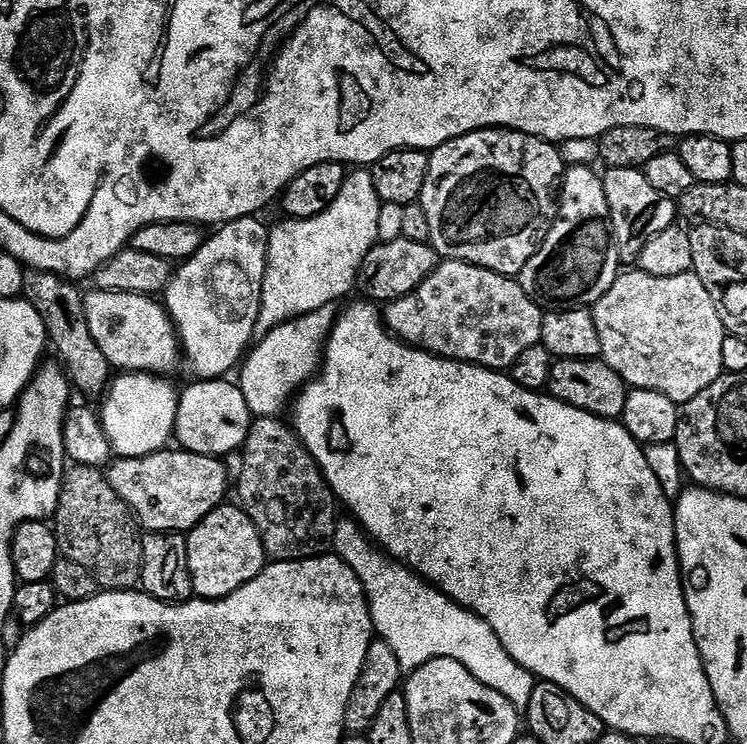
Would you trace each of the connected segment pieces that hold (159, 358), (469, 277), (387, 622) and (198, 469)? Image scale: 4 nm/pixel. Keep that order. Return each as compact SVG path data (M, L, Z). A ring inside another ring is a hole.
M99 290L89 291L84 297L84 305L86 306L86 323L90 326L90 334L94 334L94 342L98 342L98 347L102 349L102 354L106 354L106 362L112 364L113 369L119 370L121 373L126 372L150 372L153 374L172 374L176 368L176 363L182 360L182 349L180 347L180 337L176 335L176 326L168 317L168 309L164 307L159 299L143 296L142 294L122 294L121 292L102 292Z
M445 259L434 270L434 274L430 274L416 290L406 294L402 298L391 301L391 303L383 309L382 319L388 331L391 332L397 340L403 340L405 344L410 344L413 348L420 348L423 352L433 352L435 356L441 356L447 360L460 360L464 364L479 364L482 368L508 370L511 369L513 362L518 358L518 354L522 354L522 350L530 350L530 346L540 343L544 314L545 309L541 308L536 301L529 298L526 294L526 290L522 290L519 279L503 276L494 270L486 270L477 264L468 264L465 260Z
M351 518L337 519L332 548L335 555L344 560L354 574L358 574L358 582L362 582L368 599L375 635L394 650L401 673L410 674L434 658L454 658L462 662L478 682L490 686L490 690L498 690L510 706L517 710L528 709L537 677L510 658L506 646L498 642L498 634L490 630L485 620L454 603L445 592L439 592L405 564L377 548L363 528Z
M172 447L149 456L116 458L106 468L110 486L114 486L114 494L126 502L145 533L187 534L226 500L224 494L228 490L230 473L221 457L194 454Z

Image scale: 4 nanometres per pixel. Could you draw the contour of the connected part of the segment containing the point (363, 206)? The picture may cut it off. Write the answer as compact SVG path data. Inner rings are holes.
M352 170L344 177L338 198L330 202L322 214L309 220L285 219L285 224L273 227L268 234L268 257L264 281L260 291L260 313L256 323L256 336L264 337L270 330L319 308L335 305L335 300L348 296L356 288L356 275L362 266L362 258L378 243L378 210L381 203L378 190L374 190L371 171Z

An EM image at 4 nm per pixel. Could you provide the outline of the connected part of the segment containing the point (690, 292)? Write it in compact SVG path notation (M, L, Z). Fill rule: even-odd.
M628 270L625 276L624 273L617 275L614 286L602 294L591 313L594 326L598 326L598 338L602 341L600 356L611 368L618 370L629 389L658 390L675 404L683 406L725 373L722 342L726 333L722 318L714 306L714 298L710 298L710 290L702 286L693 271L674 278L654 278L639 270Z

